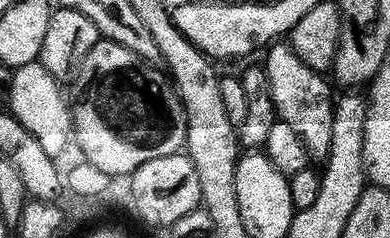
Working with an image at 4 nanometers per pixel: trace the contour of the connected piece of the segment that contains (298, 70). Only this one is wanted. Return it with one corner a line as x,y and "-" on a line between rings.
275,43
269,52
270,57
264,60
264,67
270,87
274,90
286,88
282,92
283,98
286,99
286,108
282,106
277,109
277,119
281,123
292,126
292,130
296,130
296,134
306,145
306,151
311,157
324,158
330,153
334,104
332,96
330,100
329,86
322,84
323,73
308,68
306,63
295,56
285,43

